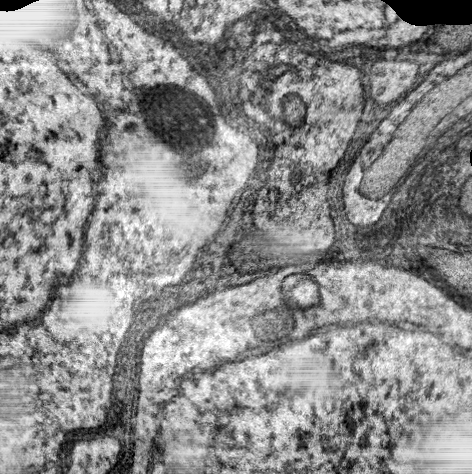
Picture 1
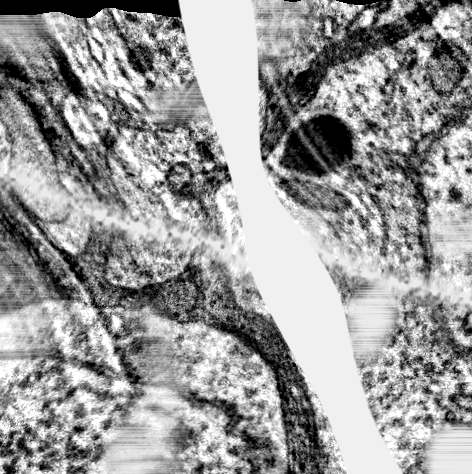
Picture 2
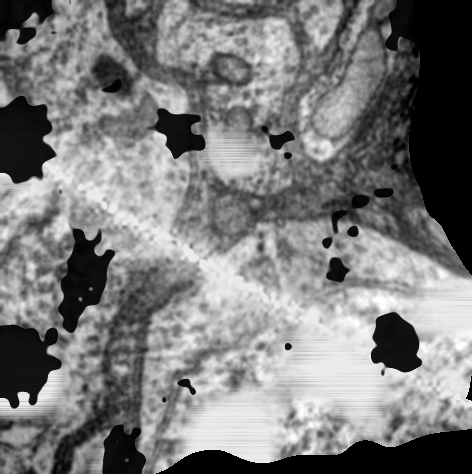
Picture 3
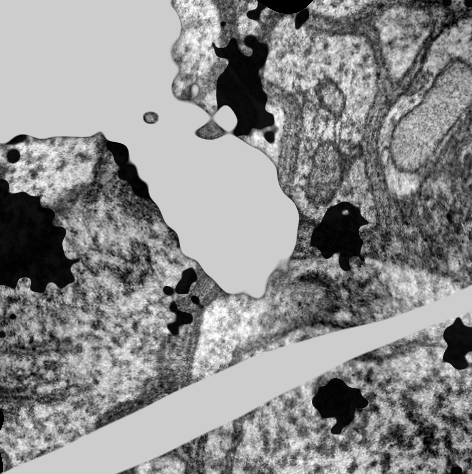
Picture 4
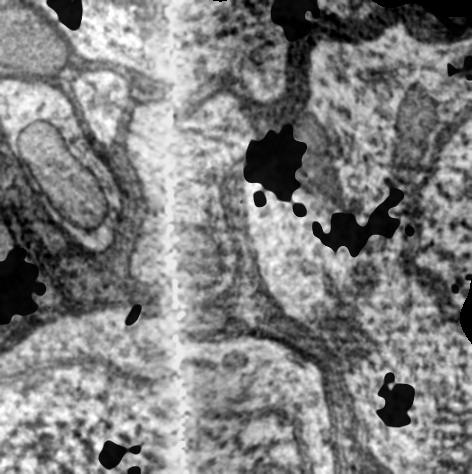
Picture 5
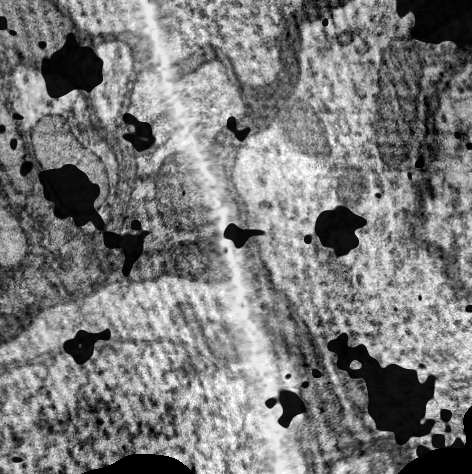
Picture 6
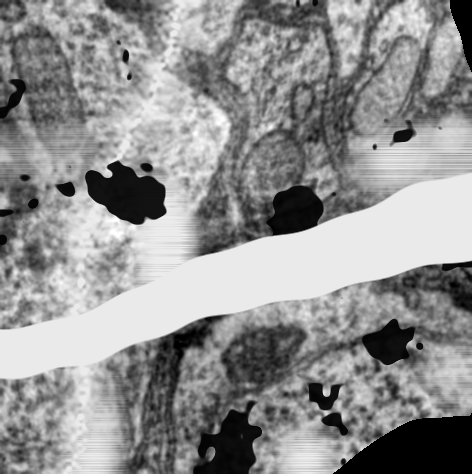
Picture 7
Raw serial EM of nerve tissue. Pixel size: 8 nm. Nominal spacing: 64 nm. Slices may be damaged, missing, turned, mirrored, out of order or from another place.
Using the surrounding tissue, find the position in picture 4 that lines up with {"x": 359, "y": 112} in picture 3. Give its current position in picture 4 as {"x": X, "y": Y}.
{"x": 438, "y": 135}

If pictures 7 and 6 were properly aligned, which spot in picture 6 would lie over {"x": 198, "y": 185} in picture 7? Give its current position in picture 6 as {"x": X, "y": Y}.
{"x": 272, "y": 245}

